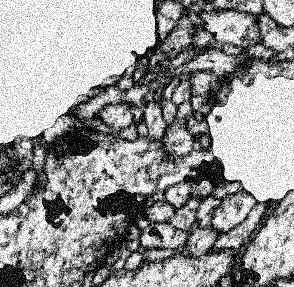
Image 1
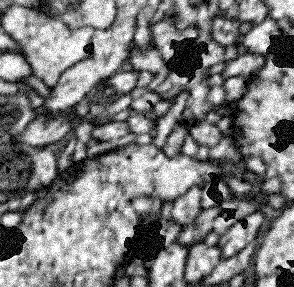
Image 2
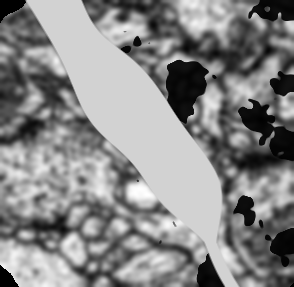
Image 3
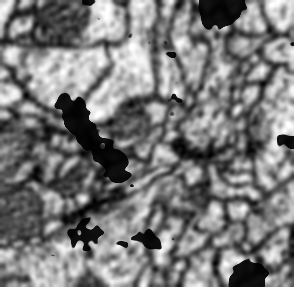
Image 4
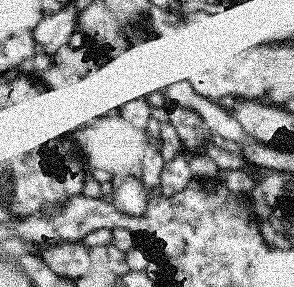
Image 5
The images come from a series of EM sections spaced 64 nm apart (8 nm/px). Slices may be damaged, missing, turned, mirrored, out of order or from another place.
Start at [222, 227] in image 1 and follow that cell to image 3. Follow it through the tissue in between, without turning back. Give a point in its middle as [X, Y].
[152, 263]

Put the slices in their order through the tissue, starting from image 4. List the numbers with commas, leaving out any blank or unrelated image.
4, 2, 1, 5, 3

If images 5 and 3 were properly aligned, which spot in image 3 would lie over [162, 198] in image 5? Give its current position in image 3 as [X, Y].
[117, 168]

